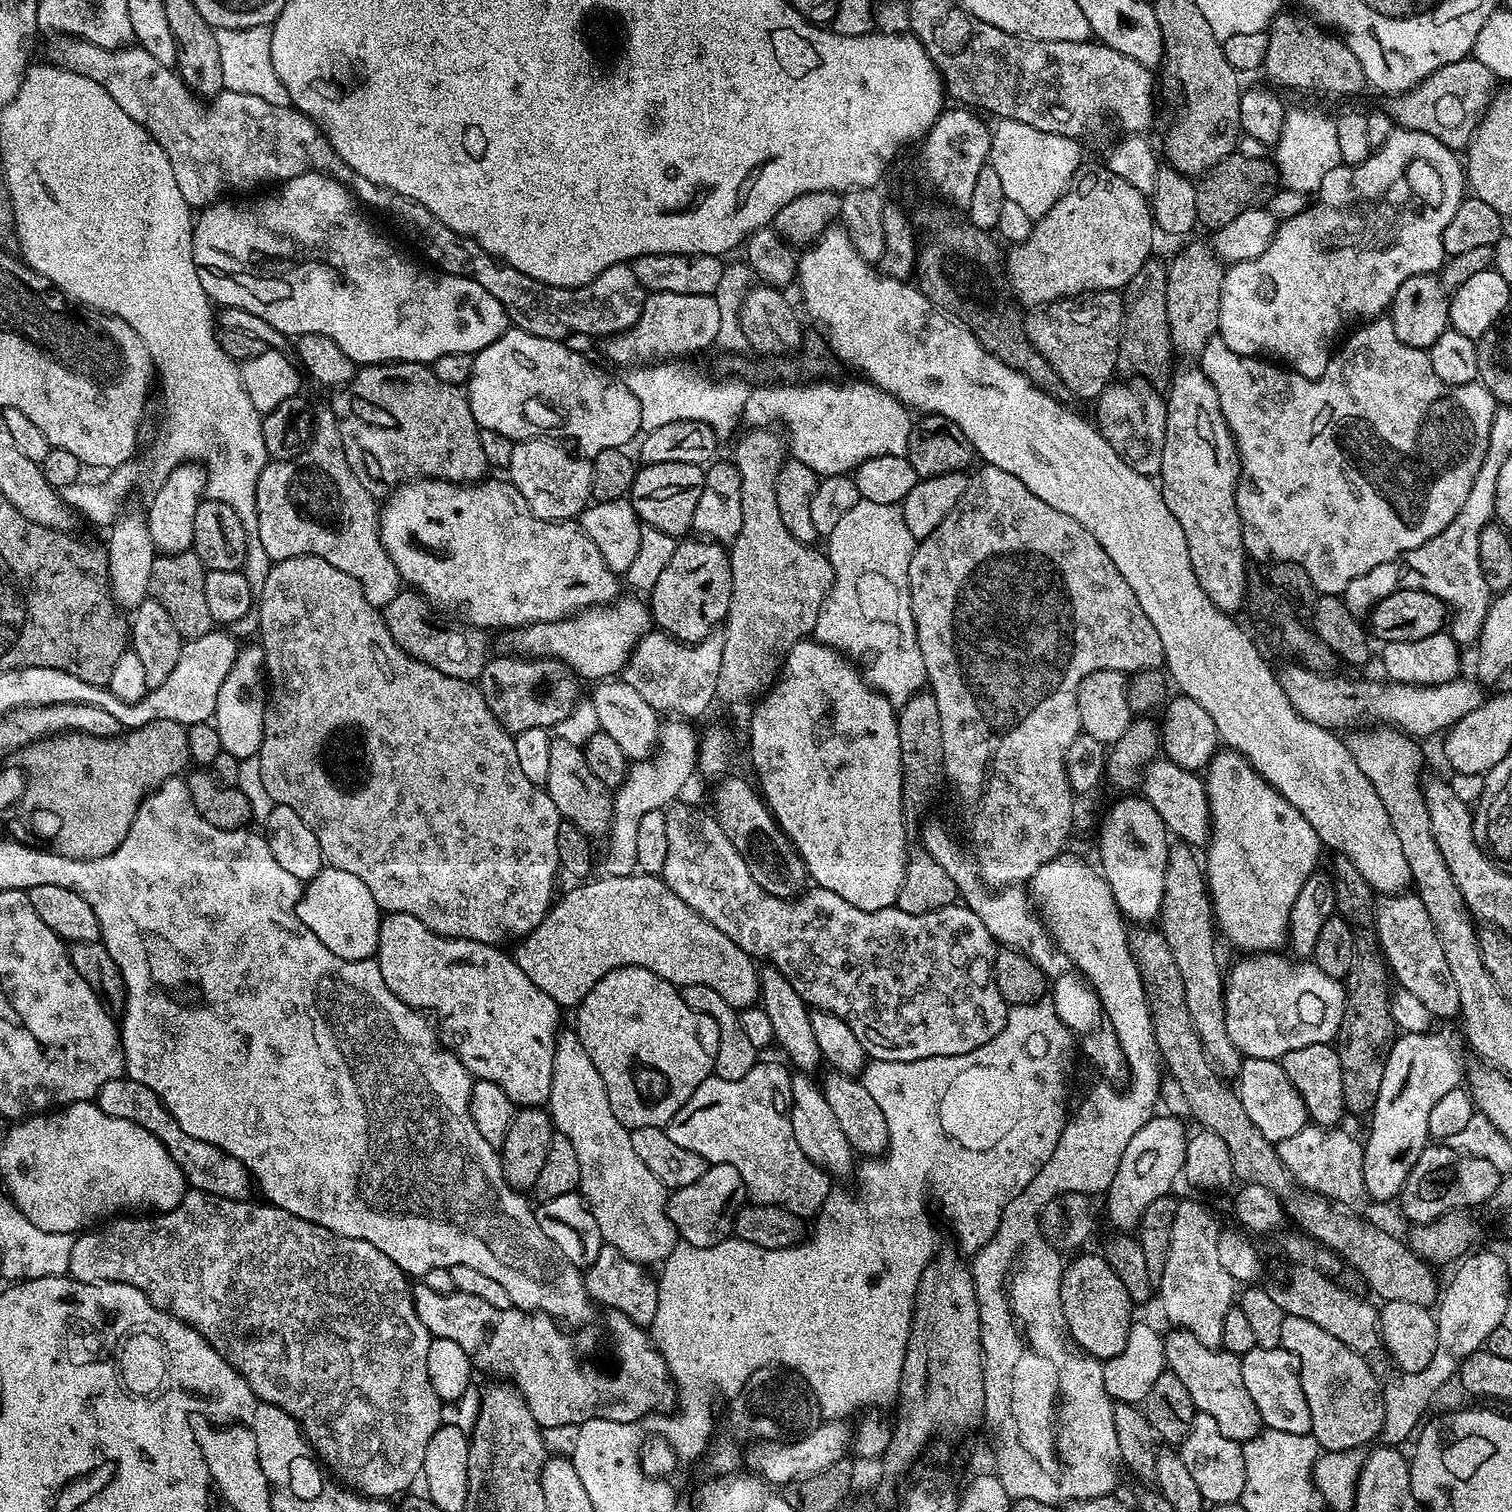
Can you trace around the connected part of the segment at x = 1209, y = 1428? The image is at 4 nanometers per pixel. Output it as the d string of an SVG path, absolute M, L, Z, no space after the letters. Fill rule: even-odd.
M1197 1412L1192 1419L1190 1434L1184 1439L1183 1444L1179 1445L1178 1451L1204 1501L1209 1505L1234 1504L1239 1501L1246 1482L1246 1466L1243 1464L1241 1441L1226 1438L1226 1434L1218 1430L1218 1422L1214 1422L1210 1414Z

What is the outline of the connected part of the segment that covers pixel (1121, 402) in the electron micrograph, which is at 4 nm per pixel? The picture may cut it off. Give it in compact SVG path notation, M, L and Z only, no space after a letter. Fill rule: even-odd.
M1143 378L1117 379L1108 385L1094 401L1096 416L1094 423L1102 438L1114 446L1114 454L1143 476L1159 477L1162 466L1162 446L1166 442L1166 414L1168 405L1165 397L1158 393L1157 385ZM1120 380L1120 381L1119 381Z

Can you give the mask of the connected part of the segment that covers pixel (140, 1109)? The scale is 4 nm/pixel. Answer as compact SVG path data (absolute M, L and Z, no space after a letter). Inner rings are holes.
M127 1078L111 1080L102 1086L98 1097L100 1109L114 1118L126 1118L138 1126L142 1126L150 1134L154 1134L166 1146L170 1158L184 1171L184 1179L197 1192L209 1192L231 1200L248 1200L248 1191L254 1188L254 1181L242 1162L222 1149L215 1148L201 1140L190 1138L186 1130L178 1126L178 1122L166 1110L164 1103L150 1090L150 1086L142 1086L142 1082L134 1082Z

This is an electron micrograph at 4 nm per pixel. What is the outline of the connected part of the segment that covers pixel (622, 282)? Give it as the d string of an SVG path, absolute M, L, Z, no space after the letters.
M75 38L57 40L60 41L48 48L48 56L52 59L49 61L66 72L82 74L82 78L90 78L90 82L98 82L98 86L102 86L102 90L106 90L106 94L110 94L110 98L114 98L114 102L118 102L118 106L122 106L122 110L126 110L126 114L130 114L134 122L141 124L156 139L158 146L162 146L162 150L170 158L172 177L178 181L178 190L182 190L182 198L186 198L189 208L193 210L203 210L209 204L217 203L227 193L224 192L227 188L252 188L255 184L264 183L272 186L277 182L301 176L304 172L322 172L334 177L341 184L348 185L361 205L369 209L370 207L388 208L389 214L394 219L401 220L410 231L417 232L421 242L424 243L425 254L433 260L431 263L439 271L465 276L478 282L482 290L490 290L490 294L494 294L494 298L502 302L509 321L521 332L529 332L535 336L561 342L567 341L569 339L567 336L611 338L633 328L642 314L646 293L638 278L634 278L634 270L628 264L615 264L602 270L598 278L594 278L581 288L559 288L543 284L530 278L530 274L522 274L522 270L514 270L490 253L483 252L478 242L471 236L458 234L450 230L450 226L435 220L430 210L426 210L426 206L397 192L391 192L388 188L378 186L370 182L370 178L362 178L362 174L353 172L349 164L332 149L332 144L317 128L315 122L303 112L295 111L288 106L274 106L249 92L227 90L211 97L209 104L212 105L207 108L204 105L207 103L184 85L184 81L169 65L158 62L158 58L146 54L146 50L142 47L99 48Z

